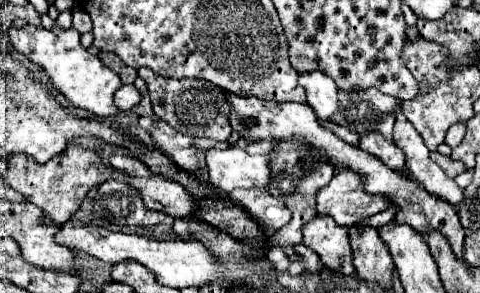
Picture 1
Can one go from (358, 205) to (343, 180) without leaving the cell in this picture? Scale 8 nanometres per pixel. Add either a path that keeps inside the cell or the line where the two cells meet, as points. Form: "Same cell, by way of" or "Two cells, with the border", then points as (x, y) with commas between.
Same cell, by way of (342, 197)

